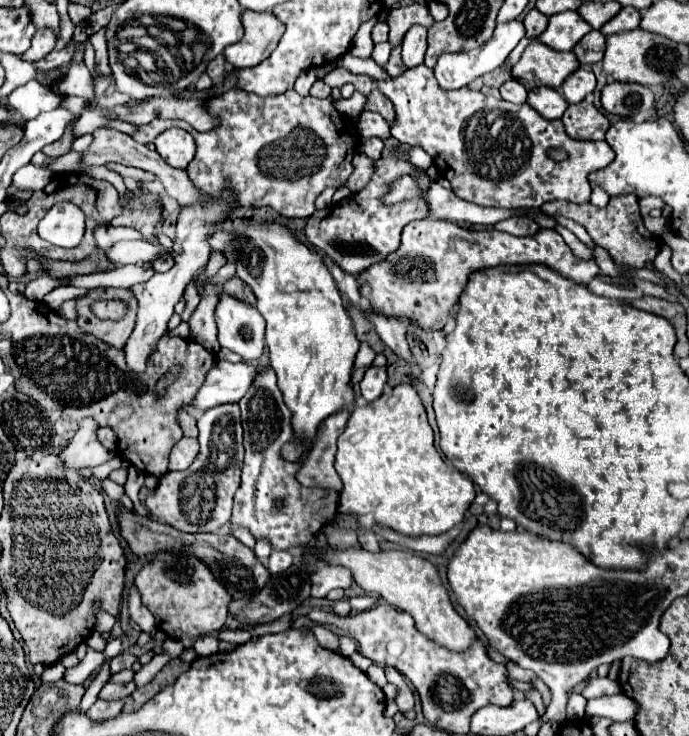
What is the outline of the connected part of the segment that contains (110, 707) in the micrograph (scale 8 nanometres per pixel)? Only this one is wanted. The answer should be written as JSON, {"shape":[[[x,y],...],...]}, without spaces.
{"shape":[[[97,700],[91,708],[89,708],[89,716],[95,720],[105,720],[105,718],[113,718],[115,714],[119,714],[123,710],[123,700],[115,700],[115,702],[105,702],[105,700]]]}

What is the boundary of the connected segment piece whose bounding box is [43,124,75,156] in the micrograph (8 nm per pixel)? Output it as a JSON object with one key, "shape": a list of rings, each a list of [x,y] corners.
{"shape":[[[69,124],[69,128],[65,130],[65,134],[63,134],[57,142],[45,146],[43,152],[45,152],[47,156],[63,156],[63,154],[67,154],[69,148],[71,148],[71,144],[73,144],[73,140],[75,140],[73,134],[71,134],[71,128],[73,128],[73,124]]]}

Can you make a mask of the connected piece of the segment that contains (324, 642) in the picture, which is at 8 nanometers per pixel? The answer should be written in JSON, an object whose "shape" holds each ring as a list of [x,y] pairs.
{"shape":[[[315,626],[315,628],[313,628],[313,634],[315,634],[317,642],[319,642],[323,648],[339,650],[339,634],[327,630],[325,626]]]}

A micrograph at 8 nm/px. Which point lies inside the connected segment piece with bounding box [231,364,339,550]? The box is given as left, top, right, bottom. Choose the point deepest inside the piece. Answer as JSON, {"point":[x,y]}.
{"point":[270,501]}

